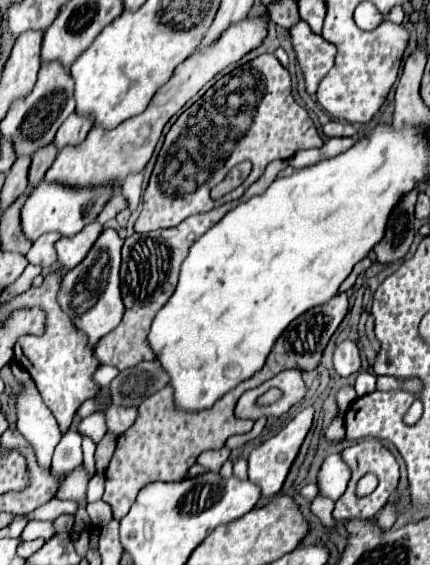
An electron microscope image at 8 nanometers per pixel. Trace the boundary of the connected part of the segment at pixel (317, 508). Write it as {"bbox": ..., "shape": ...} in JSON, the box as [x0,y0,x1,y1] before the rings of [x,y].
{"bbox":[310,497,336,529],"shape":[[[316,497],[314,501],[312,501],[312,505],[310,505],[310,509],[312,509],[312,513],[322,521],[322,525],[324,527],[328,527],[328,529],[336,529],[336,519],[334,519],[334,515],[332,515],[332,509],[334,509],[334,501],[330,501],[330,499],[326,499],[326,497]]]}

